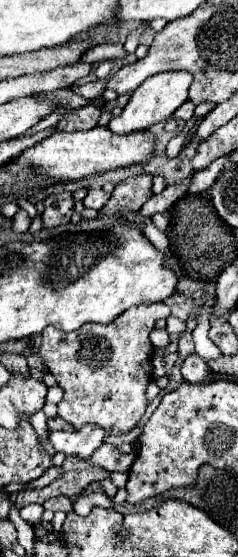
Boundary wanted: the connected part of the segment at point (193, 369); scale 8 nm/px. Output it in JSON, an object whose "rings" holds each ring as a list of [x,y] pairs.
{"rings":[[[190,354],[184,364],[182,364],[182,376],[186,382],[196,384],[196,382],[204,382],[206,376],[212,374],[212,370],[208,368],[208,362],[204,358],[198,358],[194,354]]]}

